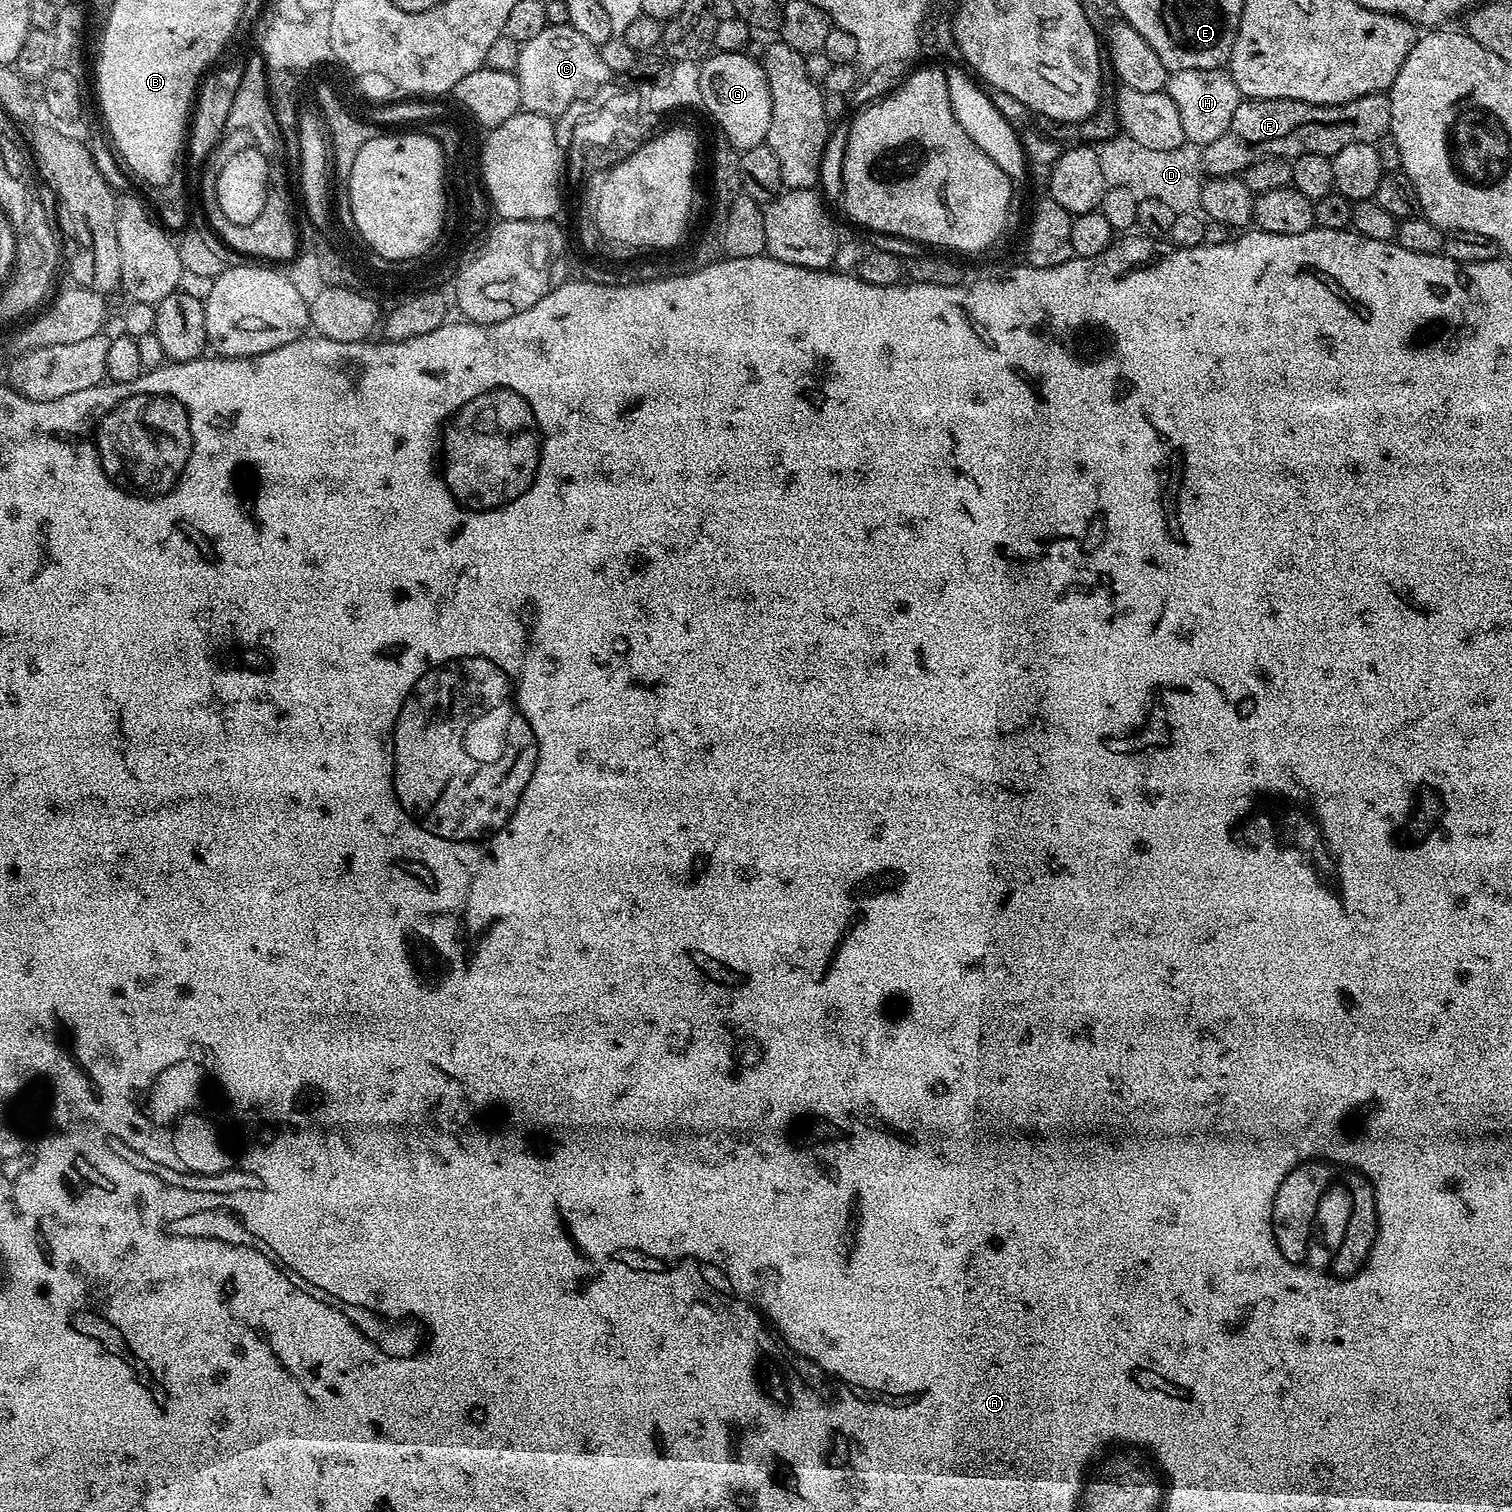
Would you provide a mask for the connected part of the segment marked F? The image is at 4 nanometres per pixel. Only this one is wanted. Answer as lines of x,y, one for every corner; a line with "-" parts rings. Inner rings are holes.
1375,92
1345,104
1307,104
1301,100
1241,99
1226,134
1203,145
1205,170
1209,177
1243,174
1254,162
1267,156
1336,156
1338,150
1354,142
1375,144
1389,135
1390,101
1383,92

